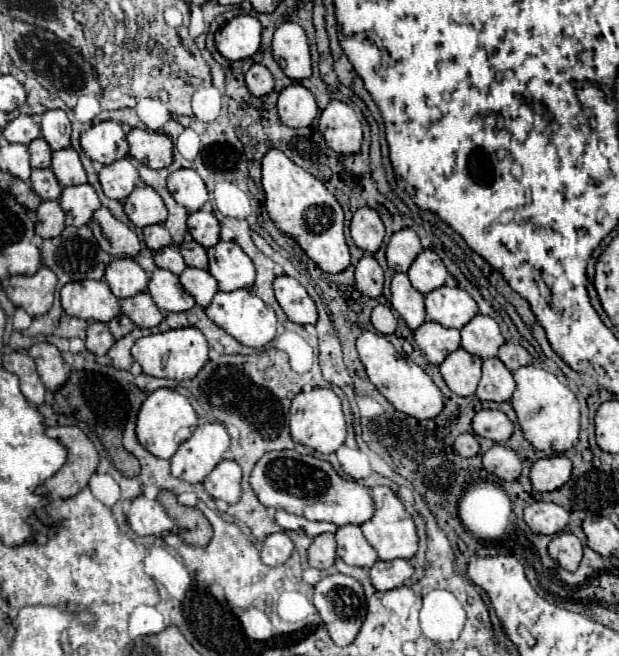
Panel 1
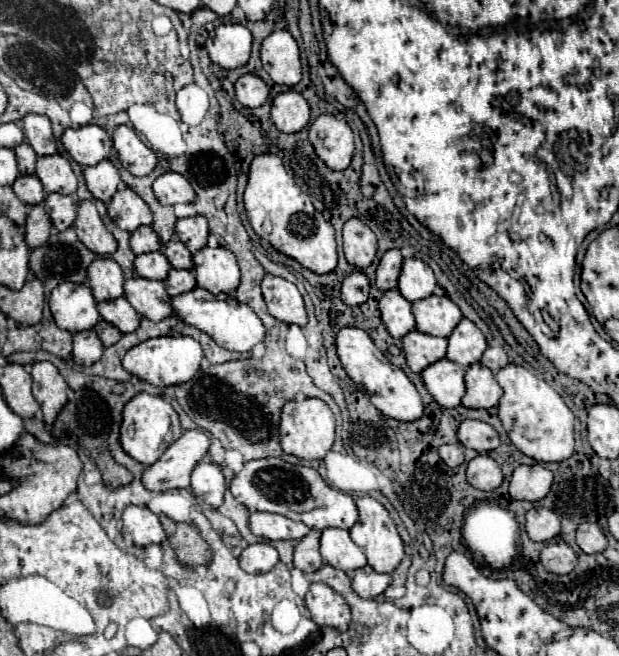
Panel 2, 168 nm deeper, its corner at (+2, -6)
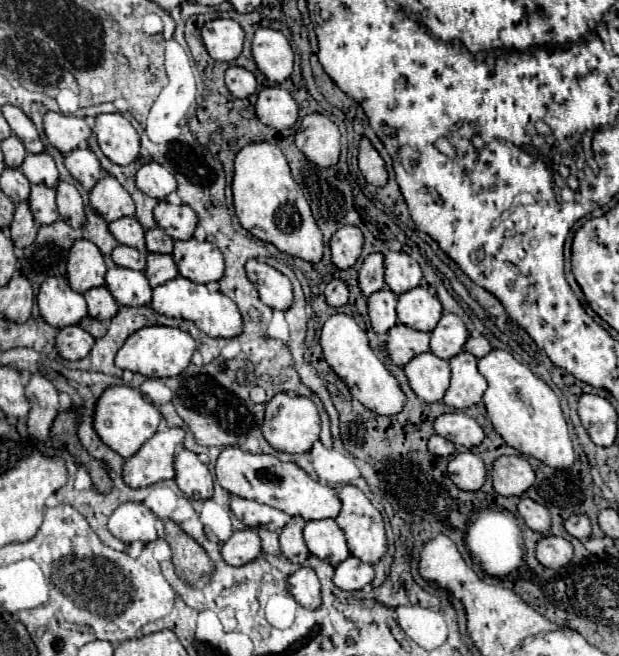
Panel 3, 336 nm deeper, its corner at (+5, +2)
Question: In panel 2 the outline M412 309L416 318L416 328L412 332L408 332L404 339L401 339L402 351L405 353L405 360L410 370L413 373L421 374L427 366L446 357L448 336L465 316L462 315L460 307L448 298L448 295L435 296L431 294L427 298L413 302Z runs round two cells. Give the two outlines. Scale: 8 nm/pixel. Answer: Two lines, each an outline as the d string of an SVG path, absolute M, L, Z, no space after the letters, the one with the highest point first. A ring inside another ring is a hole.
M431 294L412 303L416 318L416 330L423 334L436 337L448 337L458 326L460 320L465 318L460 307L448 295L435 296Z
M414 329L401 340L405 360L413 373L421 374L427 366L446 357L448 337L430 336Z

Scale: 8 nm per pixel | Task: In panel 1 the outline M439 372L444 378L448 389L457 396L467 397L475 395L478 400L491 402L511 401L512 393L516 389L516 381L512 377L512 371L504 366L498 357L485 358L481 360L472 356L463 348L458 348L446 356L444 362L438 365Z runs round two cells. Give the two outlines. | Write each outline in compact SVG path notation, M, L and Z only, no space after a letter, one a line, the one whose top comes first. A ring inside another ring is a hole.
M463 348L448 354L444 362L438 365L448 389L461 397L475 395L481 378L481 367L481 358L472 356Z
M498 357L482 360L481 378L475 393L478 400L495 403L511 401L515 389L512 371Z

